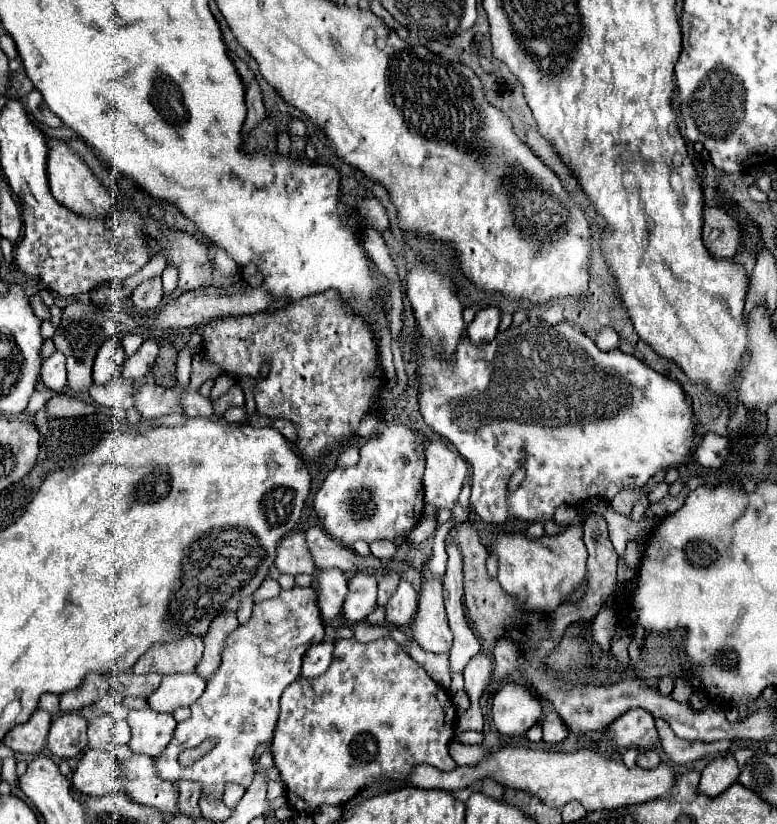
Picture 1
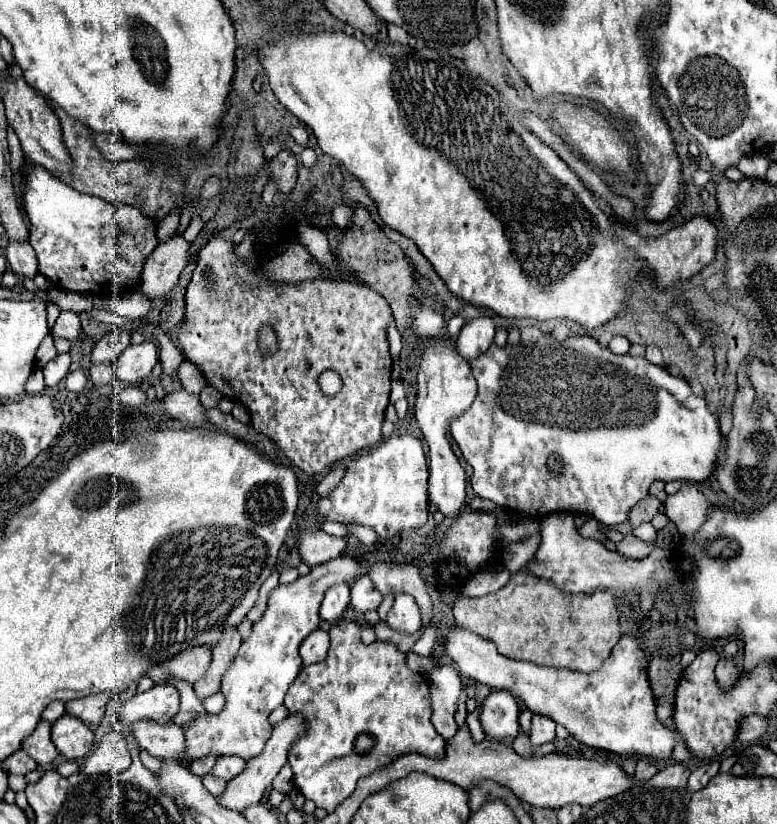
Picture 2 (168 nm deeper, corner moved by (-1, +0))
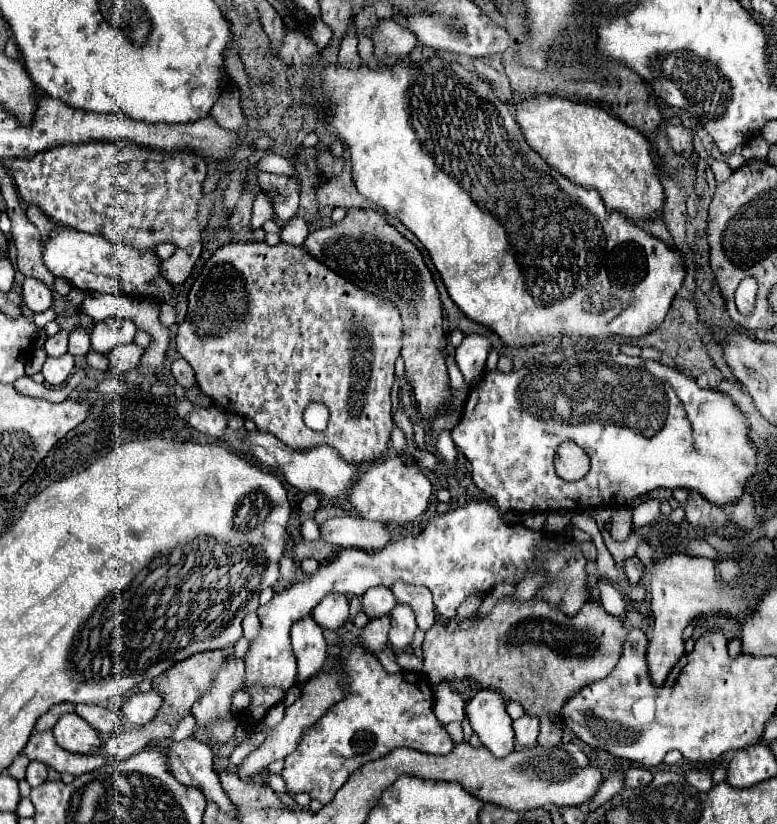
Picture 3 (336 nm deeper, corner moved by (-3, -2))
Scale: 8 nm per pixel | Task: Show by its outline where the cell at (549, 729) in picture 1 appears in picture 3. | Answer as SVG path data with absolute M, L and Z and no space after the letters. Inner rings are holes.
M525 715L513 721L513 729L515 729L515 741L521 747L537 745L537 737L539 737L539 717L537 715Z

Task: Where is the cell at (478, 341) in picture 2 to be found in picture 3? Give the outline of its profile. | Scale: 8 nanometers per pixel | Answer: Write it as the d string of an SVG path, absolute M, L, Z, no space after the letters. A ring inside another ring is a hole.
M465 335L455 349L455 361L469 385L475 385L485 375L485 361L491 351L491 343L485 335Z

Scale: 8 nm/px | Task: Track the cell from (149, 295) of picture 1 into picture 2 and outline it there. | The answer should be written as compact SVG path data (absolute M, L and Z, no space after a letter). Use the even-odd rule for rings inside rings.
M181 235L159 243L143 267L141 285L137 291L151 299L167 295L177 285L181 271L189 263L189 247L191 245Z

